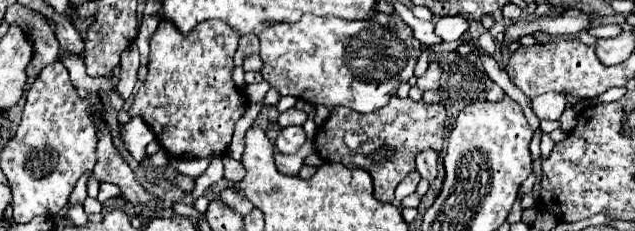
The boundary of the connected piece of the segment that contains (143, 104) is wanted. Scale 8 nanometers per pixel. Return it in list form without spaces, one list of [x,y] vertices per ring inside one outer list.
[[[207,20],[191,34],[181,34],[171,22],[159,24],[151,38],[149,74],[131,102],[129,116],[141,116],[167,154],[219,158],[227,152],[235,124],[249,106],[233,82],[237,42],[239,34],[219,20]]]

